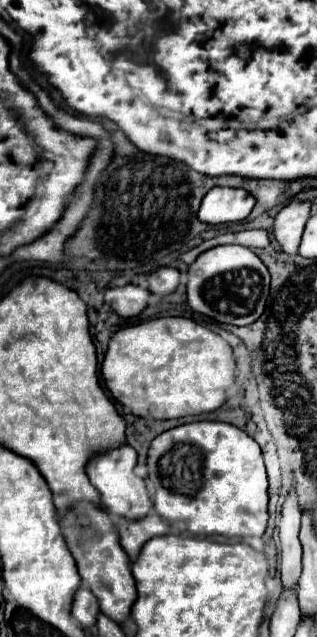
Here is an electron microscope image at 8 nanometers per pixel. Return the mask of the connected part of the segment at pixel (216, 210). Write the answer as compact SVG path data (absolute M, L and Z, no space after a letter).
M213 187L201 201L197 217L203 223L231 223L245 219L255 205L249 191L239 187Z

